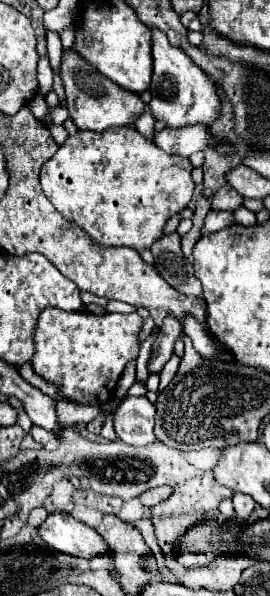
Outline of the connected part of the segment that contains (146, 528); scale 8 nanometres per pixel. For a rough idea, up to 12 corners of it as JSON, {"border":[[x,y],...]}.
{"border":[[141,518],[131,523],[141,531],[158,565],[159,573],[169,573],[165,555],[154,534],[151,521]]}

